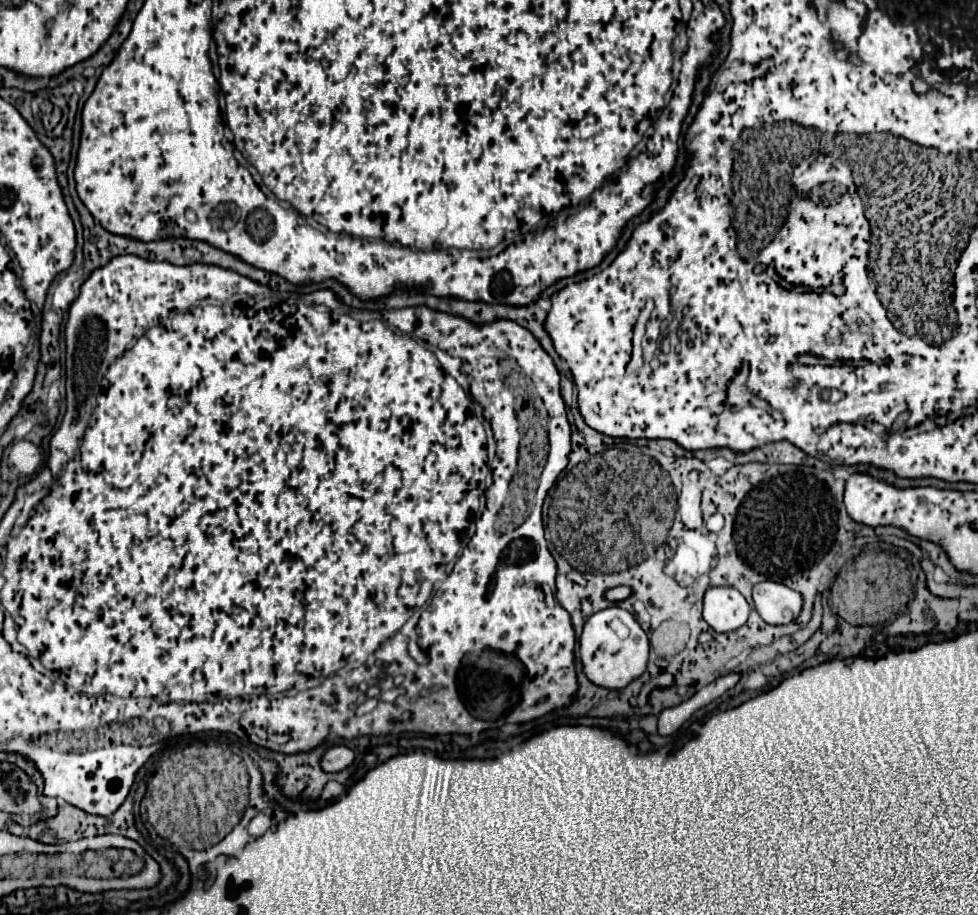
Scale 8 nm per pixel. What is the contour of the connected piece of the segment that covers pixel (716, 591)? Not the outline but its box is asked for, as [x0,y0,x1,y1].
[704,586,750,632]

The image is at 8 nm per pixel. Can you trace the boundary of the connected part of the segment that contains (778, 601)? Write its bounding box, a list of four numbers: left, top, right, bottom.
[754,580,802,626]

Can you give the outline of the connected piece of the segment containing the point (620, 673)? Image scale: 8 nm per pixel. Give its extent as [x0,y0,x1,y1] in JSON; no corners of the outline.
[580,606,650,690]

